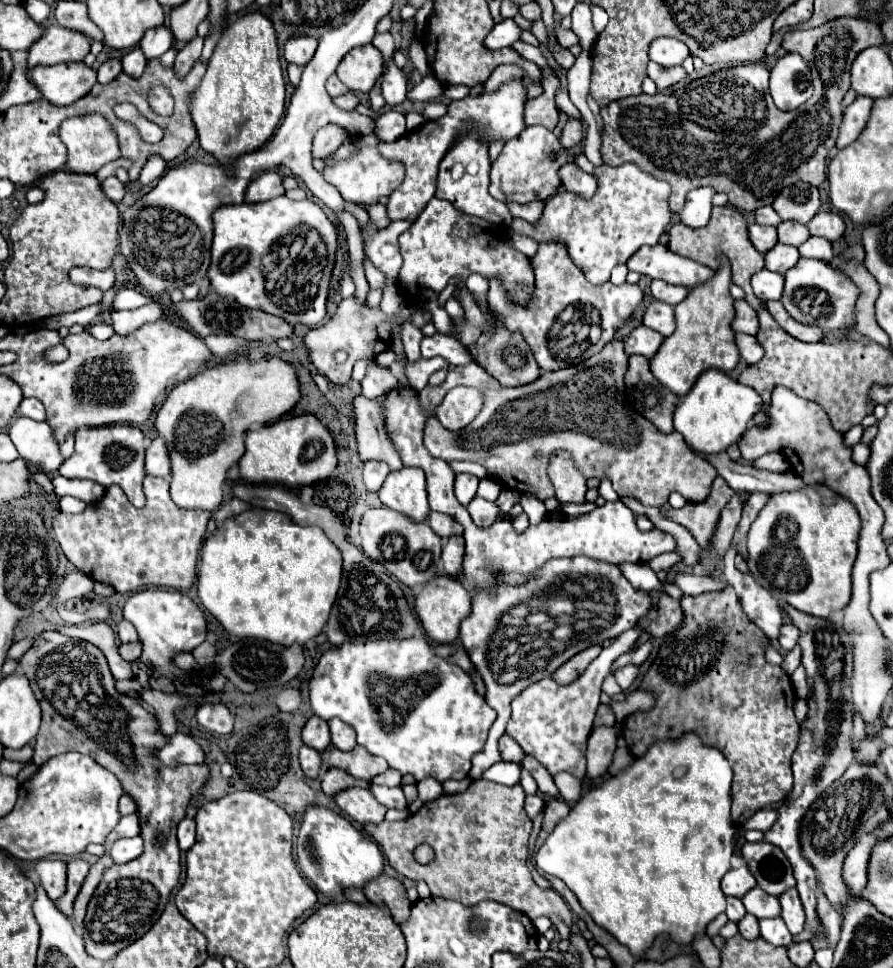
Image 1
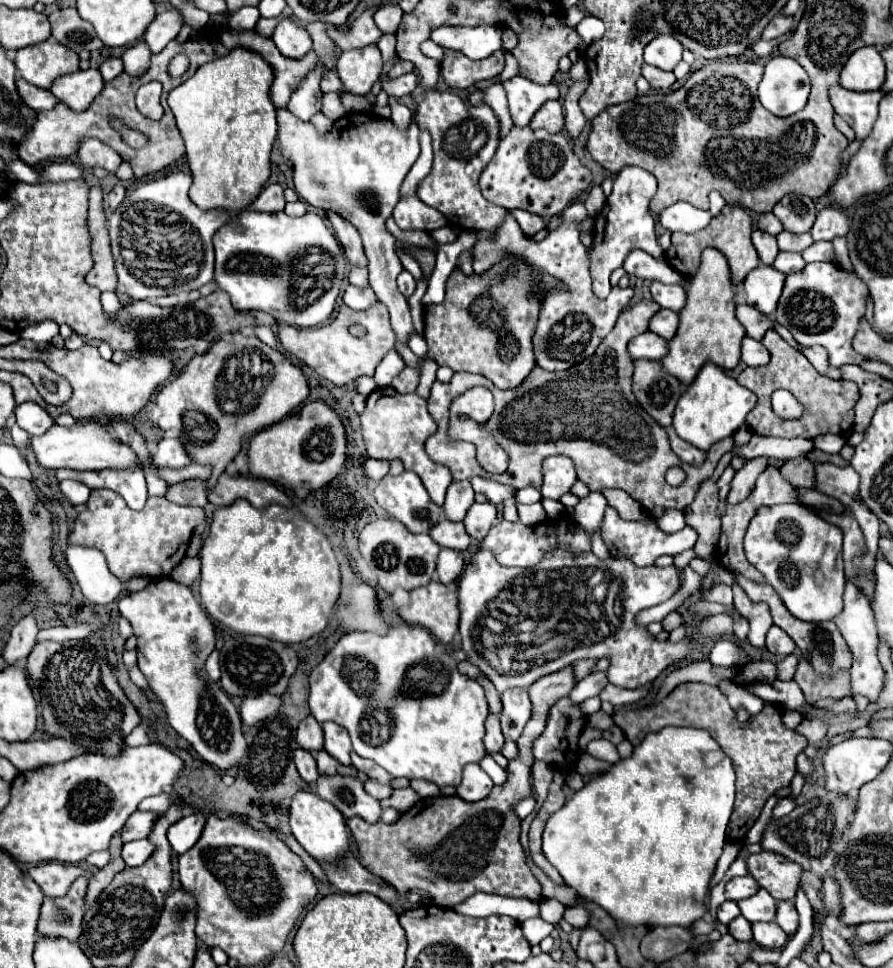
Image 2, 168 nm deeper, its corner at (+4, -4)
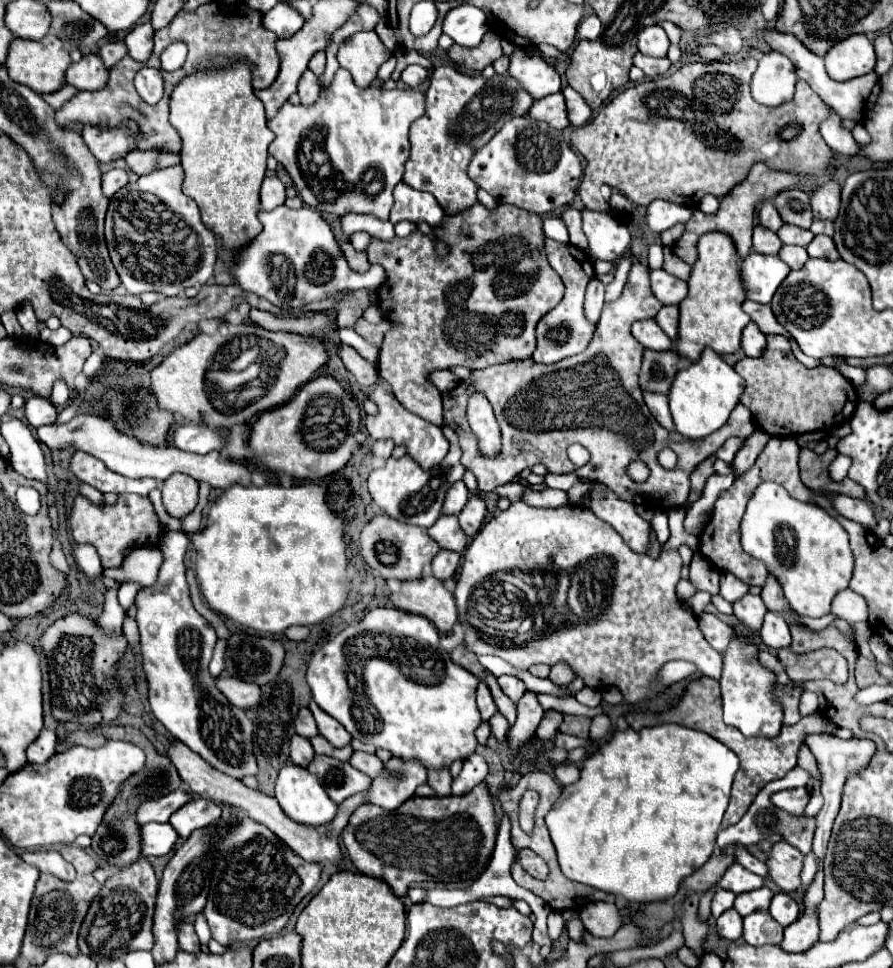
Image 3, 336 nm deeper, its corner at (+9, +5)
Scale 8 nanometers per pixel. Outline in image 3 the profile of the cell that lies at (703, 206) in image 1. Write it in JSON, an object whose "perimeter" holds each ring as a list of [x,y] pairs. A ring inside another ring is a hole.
{"perimeter":[[[657,199],[647,207],[647,223],[655,233],[661,233],[677,223],[687,223],[691,215],[691,207],[681,203],[669,203],[663,199]]]}

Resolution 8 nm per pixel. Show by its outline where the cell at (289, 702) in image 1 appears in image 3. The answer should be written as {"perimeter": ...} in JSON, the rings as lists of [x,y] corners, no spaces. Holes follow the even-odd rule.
{"perimeter":[[[217,677],[217,689],[237,707],[251,709],[261,699],[261,687],[235,679],[235,677]]]}

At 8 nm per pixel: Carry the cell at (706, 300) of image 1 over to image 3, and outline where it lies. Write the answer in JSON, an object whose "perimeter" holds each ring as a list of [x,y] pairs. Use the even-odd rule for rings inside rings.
{"perimeter":[[[705,233],[697,243],[697,251],[699,257],[687,281],[689,293],[679,303],[679,333],[675,341],[675,351],[693,363],[699,359],[705,347],[711,347],[719,355],[735,353],[739,349],[741,331],[751,321],[741,309],[741,303],[745,301],[739,281],[741,259],[735,253],[731,237],[725,233]]]}

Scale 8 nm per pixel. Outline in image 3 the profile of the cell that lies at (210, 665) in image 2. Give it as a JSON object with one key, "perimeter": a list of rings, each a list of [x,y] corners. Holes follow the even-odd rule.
{"perimeter":[[[219,639],[217,645],[215,645],[215,651],[213,651],[213,659],[211,659],[209,671],[217,677],[223,669],[225,669],[225,641]]]}

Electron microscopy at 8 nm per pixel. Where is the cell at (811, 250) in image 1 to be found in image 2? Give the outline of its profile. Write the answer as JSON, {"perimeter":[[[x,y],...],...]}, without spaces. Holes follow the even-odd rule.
{"perimeter":[[[814,242],[802,252],[802,258],[806,262],[834,262],[832,242]]]}

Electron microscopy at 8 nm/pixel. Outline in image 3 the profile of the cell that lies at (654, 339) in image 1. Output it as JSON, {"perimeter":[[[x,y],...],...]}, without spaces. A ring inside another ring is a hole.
{"perimeter":[[[645,319],[645,321],[637,321],[631,327],[633,337],[645,347],[645,349],[653,349],[653,351],[669,351],[673,341],[665,335],[665,331],[653,321],[653,319]]]}

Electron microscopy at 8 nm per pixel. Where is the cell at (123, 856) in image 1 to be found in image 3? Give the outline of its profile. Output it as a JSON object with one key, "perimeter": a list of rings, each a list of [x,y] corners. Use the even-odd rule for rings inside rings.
{"perimeter":[[[149,823],[141,827],[141,855],[165,855],[175,847],[179,835],[167,823]]]}

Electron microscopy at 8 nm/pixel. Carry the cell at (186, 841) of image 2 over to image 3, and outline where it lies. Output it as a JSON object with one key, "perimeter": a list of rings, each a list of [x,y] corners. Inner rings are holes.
{"perimeter":[[[207,799],[189,801],[181,809],[177,809],[173,817],[169,817],[169,825],[173,825],[173,829],[181,839],[187,839],[193,831],[213,825],[221,817],[221,813],[223,813],[221,807],[213,801]]]}

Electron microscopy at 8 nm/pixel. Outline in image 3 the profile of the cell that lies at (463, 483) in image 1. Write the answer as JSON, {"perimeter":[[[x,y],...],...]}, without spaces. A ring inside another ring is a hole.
{"perimeter":[[[455,481],[451,487],[449,487],[449,493],[445,495],[445,503],[443,503],[443,513],[445,515],[457,515],[465,503],[469,499],[469,489],[465,487],[463,481]]]}

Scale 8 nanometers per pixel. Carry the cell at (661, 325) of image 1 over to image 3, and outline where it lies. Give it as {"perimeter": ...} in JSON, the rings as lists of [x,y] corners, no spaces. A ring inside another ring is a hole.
{"perimeter":[[[677,305],[661,307],[661,311],[655,315],[655,321],[673,341],[677,339],[677,323],[679,323],[679,307]]]}

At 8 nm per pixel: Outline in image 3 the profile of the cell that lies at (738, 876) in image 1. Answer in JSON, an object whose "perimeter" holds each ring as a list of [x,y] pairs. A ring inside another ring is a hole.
{"perimeter":[[[733,863],[721,877],[719,881],[721,889],[733,891],[733,893],[745,893],[763,887],[763,877],[757,877],[751,871],[745,871],[739,863]]]}

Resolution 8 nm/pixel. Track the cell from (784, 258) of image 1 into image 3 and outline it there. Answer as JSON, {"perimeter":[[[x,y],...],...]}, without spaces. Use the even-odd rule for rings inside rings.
{"perimeter":[[[783,245],[779,251],[779,257],[791,267],[791,269],[801,269],[805,261],[809,259],[805,247],[795,247],[795,245]]]}

